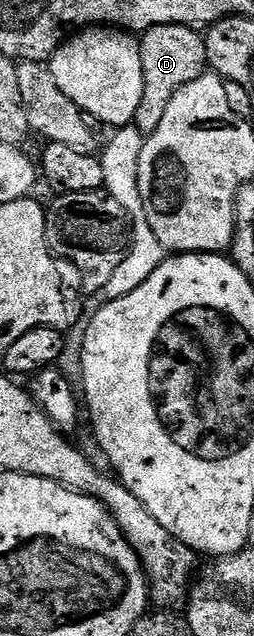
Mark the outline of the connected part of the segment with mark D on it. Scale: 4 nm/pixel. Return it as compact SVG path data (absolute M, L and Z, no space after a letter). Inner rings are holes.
M159 25L148 29L139 38L140 54L142 55L142 103L138 103L136 120L137 131L142 134L152 133L158 123L162 123L162 115L166 115L168 101L186 83L194 83L209 68L206 55L206 43L197 30L181 25Z

